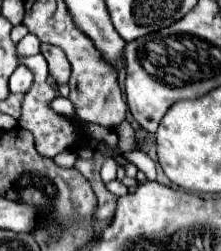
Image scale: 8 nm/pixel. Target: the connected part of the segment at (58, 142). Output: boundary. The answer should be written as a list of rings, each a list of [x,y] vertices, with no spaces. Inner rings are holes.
[[[33,55],[33,57],[17,57],[19,63],[27,65],[33,75],[35,75],[35,85],[25,93],[25,99],[23,99],[23,113],[18,119],[18,124],[31,131],[33,137],[35,137],[35,149],[39,151],[39,155],[43,157],[55,157],[57,153],[65,151],[65,149],[71,149],[75,145],[75,141],[83,135],[81,127],[67,121],[65,117],[57,115],[55,111],[49,109],[49,101],[55,97],[55,89],[47,83],[47,77],[49,77],[49,71],[47,71],[47,61],[43,55]]]

